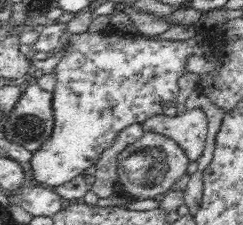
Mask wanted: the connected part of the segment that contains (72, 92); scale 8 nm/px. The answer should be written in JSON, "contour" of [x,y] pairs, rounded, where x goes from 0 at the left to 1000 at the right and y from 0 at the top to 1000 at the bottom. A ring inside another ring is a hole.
{"contour":[[[502,138],[333,147],[255,178],[263,222],[251,271],[226,293],[226,396],[214,404],[222,560],[202,618],[132,680],[128,742],[152,813],[210,831],[259,822],[337,778],[358,742],[407,716],[416,680],[465,644],[490,582],[547,547],[597,547],[630,511],[671,507],[679,449],[712,449],[737,413],[737,342],[770,324],[770,262],[794,244],[844,244],[877,218],[831,169],[749,178],[621,178],[576,151],[531,173],[502,169]]]}

